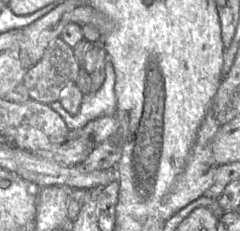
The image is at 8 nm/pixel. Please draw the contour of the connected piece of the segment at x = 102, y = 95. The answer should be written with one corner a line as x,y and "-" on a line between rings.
111,61
105,63
105,80
96,91
83,95
76,114
68,113
59,102
48,105
65,123
68,131
80,131
89,122
102,116
114,115
117,107
115,96
116,74

